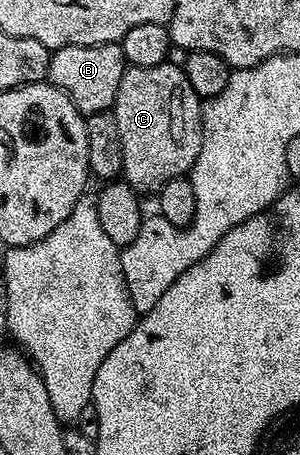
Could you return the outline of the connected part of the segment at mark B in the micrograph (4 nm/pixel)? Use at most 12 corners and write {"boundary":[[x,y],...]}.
{"boundary":[[122,44],[52,52],[46,80],[84,115],[108,112]]}

